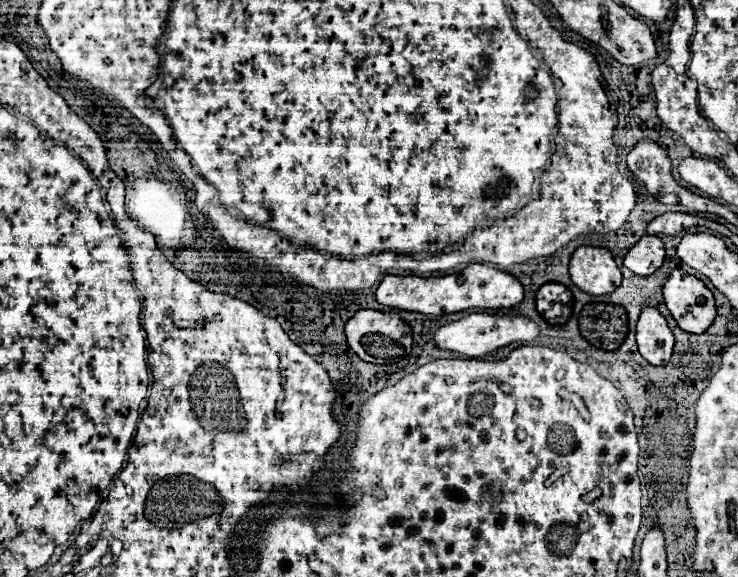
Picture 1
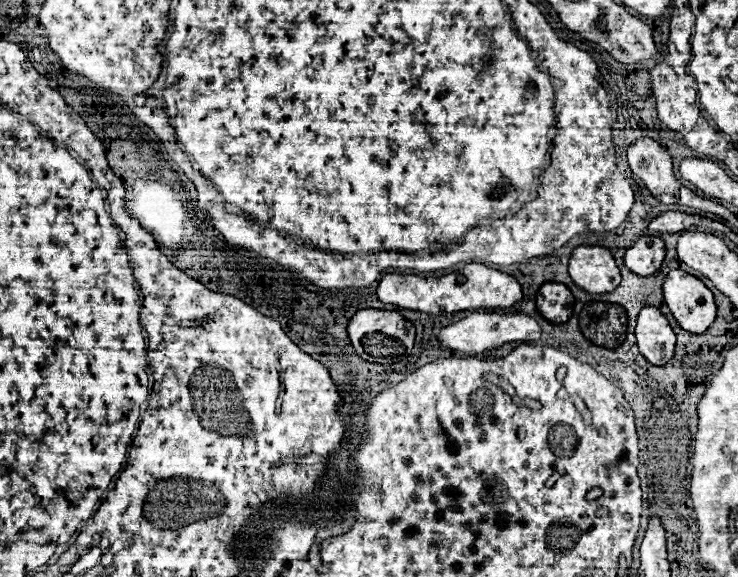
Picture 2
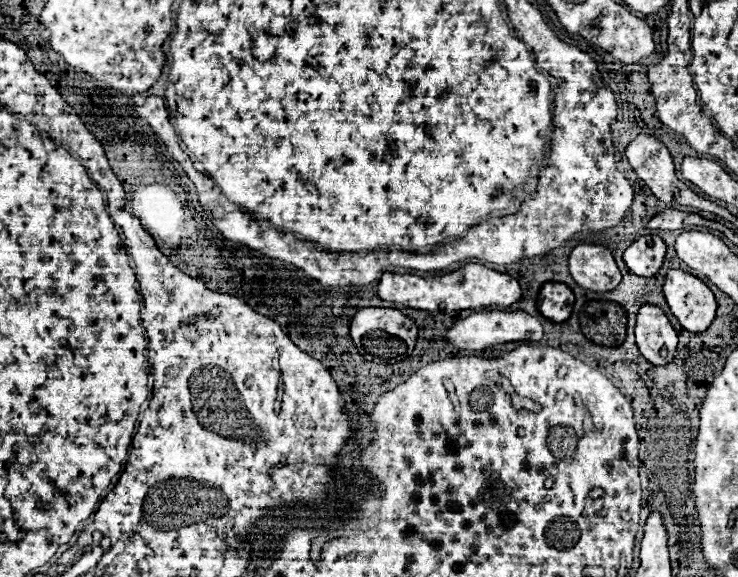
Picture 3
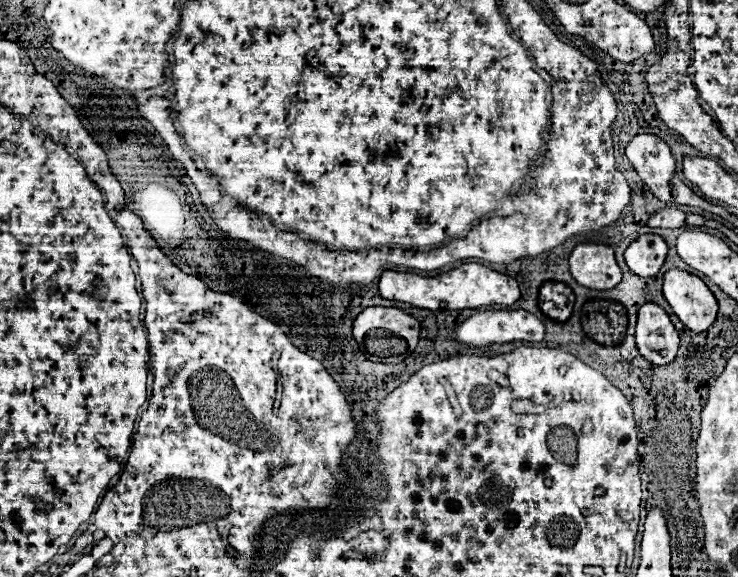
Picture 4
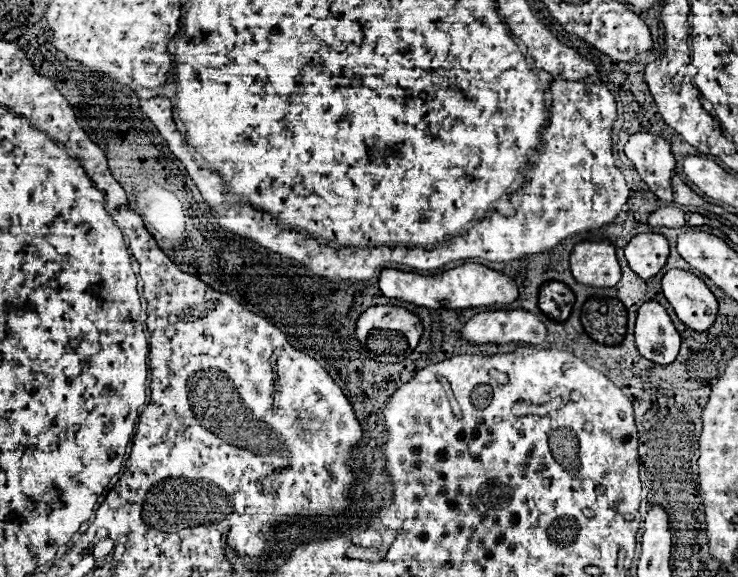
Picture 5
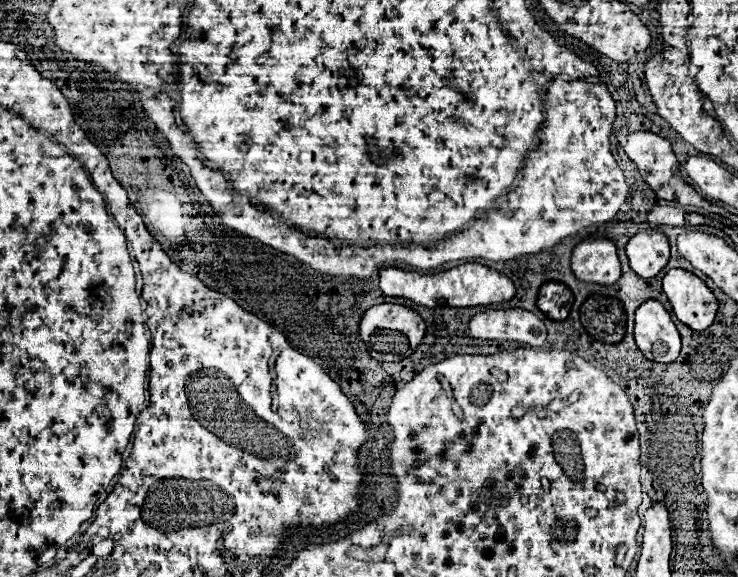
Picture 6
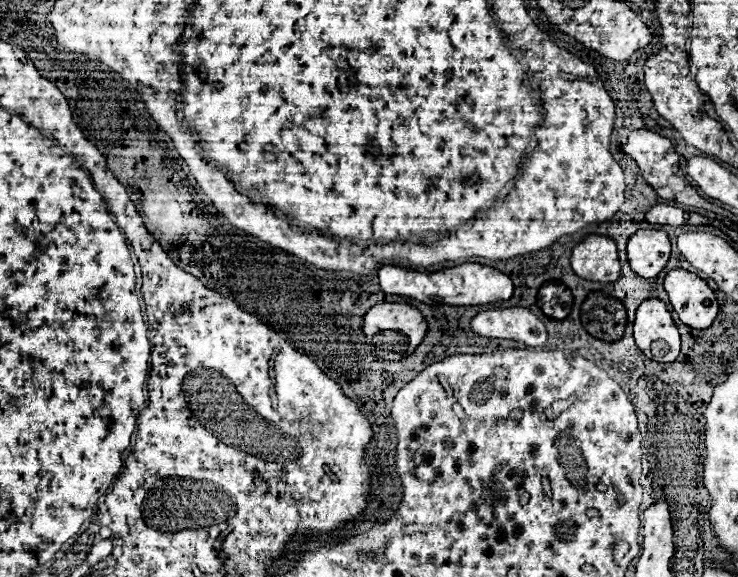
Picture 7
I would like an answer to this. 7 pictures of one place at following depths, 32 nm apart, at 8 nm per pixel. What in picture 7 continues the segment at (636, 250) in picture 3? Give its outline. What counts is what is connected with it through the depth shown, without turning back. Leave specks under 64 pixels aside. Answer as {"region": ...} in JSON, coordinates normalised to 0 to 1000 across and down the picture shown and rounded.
{"region":[[[864,399],[851,416],[854,464],[870,482],[886,482],[908,447],[908,416],[894,399]]]}

